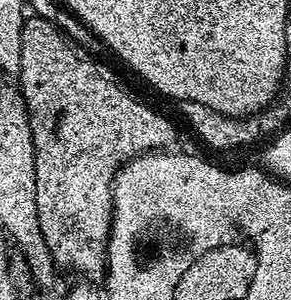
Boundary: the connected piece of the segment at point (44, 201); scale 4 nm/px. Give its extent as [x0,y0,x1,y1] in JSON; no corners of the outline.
[17,18,174,281]

